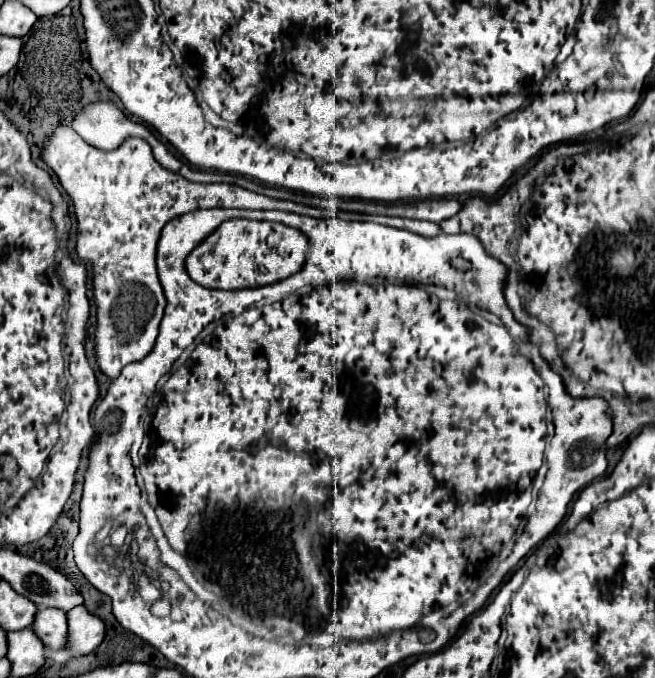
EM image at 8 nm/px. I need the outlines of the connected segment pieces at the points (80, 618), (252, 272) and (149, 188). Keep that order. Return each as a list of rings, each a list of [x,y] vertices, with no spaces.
[[[86,606],[72,608],[68,612],[68,620],[70,620],[68,650],[76,654],[90,654],[102,644],[106,636],[106,624],[102,618],[90,614]]]
[[[228,220],[218,230],[214,230],[198,248],[194,248],[194,252],[190,252],[186,268],[190,278],[206,288],[258,288],[280,282],[300,272],[306,262],[308,250],[308,238],[296,228],[278,222]]]
[[[58,126],[46,136],[40,158],[54,170],[74,204],[78,220],[76,254],[80,260],[92,264],[92,294],[96,304],[94,354],[100,372],[112,380],[126,364],[146,358],[154,348],[158,326],[166,308],[162,284],[156,274],[156,242],[166,222],[176,216],[202,208],[286,210],[314,218],[342,216],[347,221],[370,220],[390,224],[394,228],[406,228],[408,232],[426,238],[440,234],[440,226],[426,220],[326,210],[268,198],[232,184],[190,182],[184,176],[162,168],[154,160],[152,148],[142,138],[128,138],[122,146],[118,146],[118,150],[104,152],[86,144],[72,126]]]

